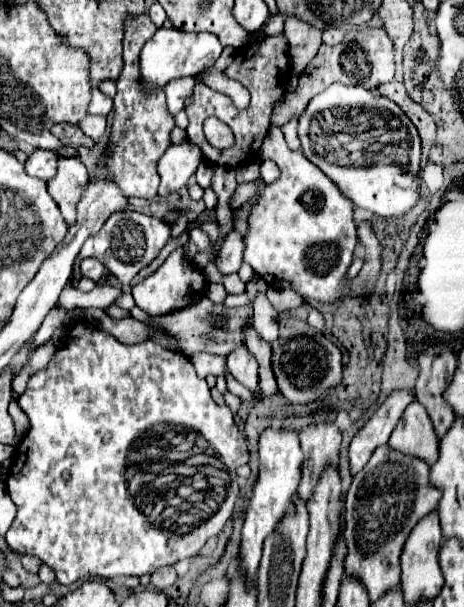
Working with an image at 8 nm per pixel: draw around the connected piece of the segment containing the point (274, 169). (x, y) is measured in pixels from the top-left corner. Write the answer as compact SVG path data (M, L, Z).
M273 160L261 162L261 178L265 184L273 184L279 178L279 166Z

